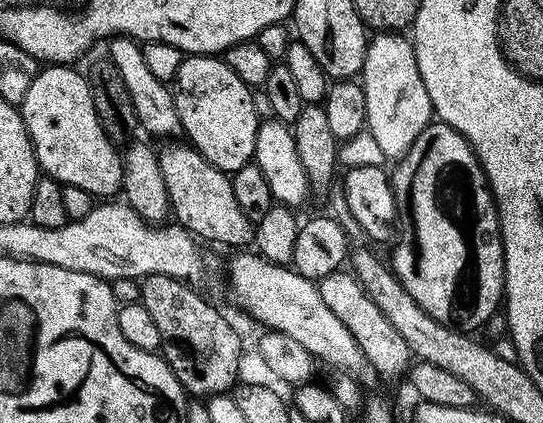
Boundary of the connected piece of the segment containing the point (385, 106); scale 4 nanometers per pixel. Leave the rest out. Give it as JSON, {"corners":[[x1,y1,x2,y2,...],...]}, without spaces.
{"corners":[[374,32,369,37,359,84,367,95,367,131,380,146,387,159,401,157,415,143,419,131,434,120,433,104,423,87,413,42,400,32]]}

